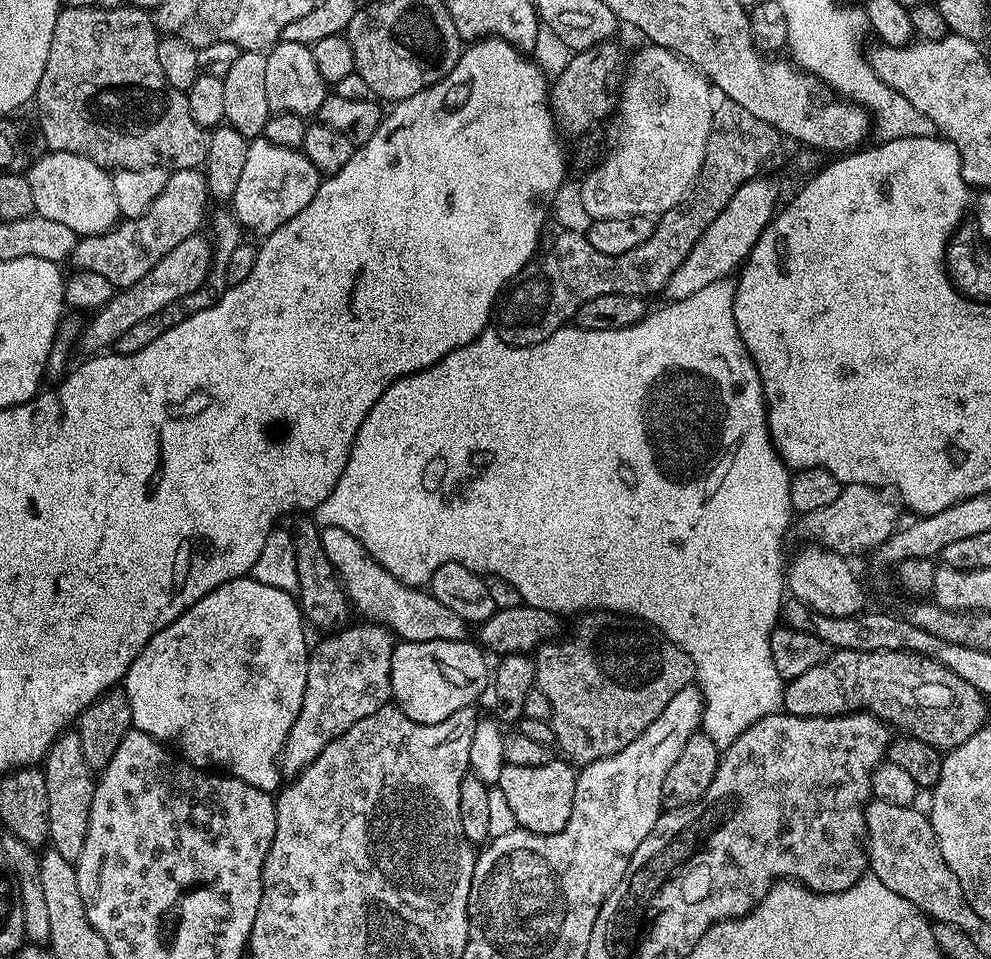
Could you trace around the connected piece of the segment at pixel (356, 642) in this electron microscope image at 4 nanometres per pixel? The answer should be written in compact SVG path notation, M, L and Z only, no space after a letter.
M359 623L353 628L345 627L335 634L325 635L328 637L317 648L315 645L311 649L302 710L298 710L298 718L294 718L294 726L290 726L290 734L278 757L281 773L285 777L297 776L307 764L318 758L318 754L322 754L331 740L350 730L354 722L374 714L389 703L394 636L381 624Z

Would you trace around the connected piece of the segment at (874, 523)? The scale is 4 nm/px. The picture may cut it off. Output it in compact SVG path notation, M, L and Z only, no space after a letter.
M846 484L841 487L838 498L830 502L830 506L803 513L799 517L800 528L812 539L809 541L813 545L852 558L855 552L879 549L880 545L889 540L898 527L896 519L900 516L899 511L901 509L897 501L887 491L872 488L868 484Z

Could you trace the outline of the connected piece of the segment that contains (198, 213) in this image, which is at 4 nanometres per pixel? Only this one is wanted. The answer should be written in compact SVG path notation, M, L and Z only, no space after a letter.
M197 168L175 169L167 180L166 186L158 194L158 198L151 203L150 207L136 219L119 221L115 227L101 235L81 237L72 251L70 262L75 269L101 274L114 288L129 288L138 282L143 275L148 274L174 247L178 246L183 239L195 235L199 228L206 210L206 202L209 203L208 181L203 171Z

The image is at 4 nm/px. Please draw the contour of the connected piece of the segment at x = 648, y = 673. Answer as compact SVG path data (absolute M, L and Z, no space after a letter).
M593 610L585 612L579 617L580 620L572 628L572 633L561 635L559 638L553 638L547 644L540 645L534 653L536 661L536 682L535 688L546 694L547 701L550 702L551 725L555 736L555 747L561 748L563 755L567 757L573 765L583 766L594 762L598 758L606 758L610 754L618 754L626 746L630 746L630 742L634 742L634 738L638 738L646 730L646 726L650 726L650 722L654 722L654 718L658 718L658 714L662 714L662 710L666 710L666 706L670 703L670 698L674 698L674 694L678 694L678 690L689 687L693 683L696 675L696 668L692 664L692 659L686 654L686 650L682 650L678 645L672 644L665 640L664 635L657 632L650 624L644 623L643 620L637 620L631 616L622 616L619 612L606 612L603 610Z

